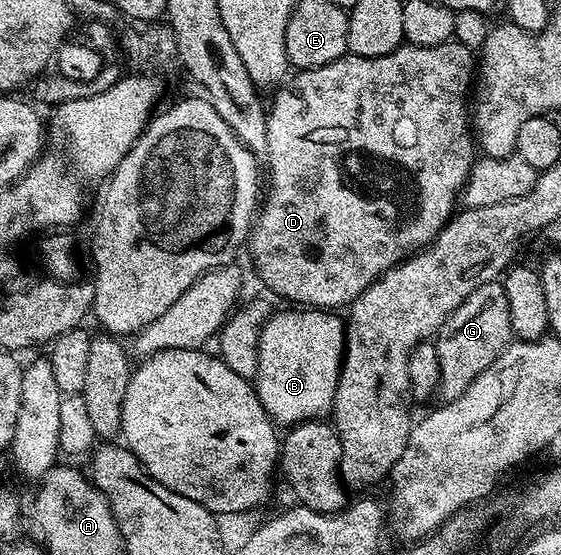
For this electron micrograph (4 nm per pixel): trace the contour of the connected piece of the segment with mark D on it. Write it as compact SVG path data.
M454 39L434 45L417 47L406 43L394 49L389 55L380 57L357 57L348 55L325 67L305 69L296 72L278 90L275 102L270 102L267 114L267 155L265 169L271 172L271 186L266 186L253 232L249 237L249 250L255 260L259 277L279 297L296 301L299 307L314 307L324 311L338 310L338 305L350 306L374 281L388 273L394 265L427 248L437 234L447 226L456 212L463 186L471 174L471 167L477 160L477 142L473 136L473 126L469 120L467 92L472 92L473 78L477 73L477 57L473 49Z

